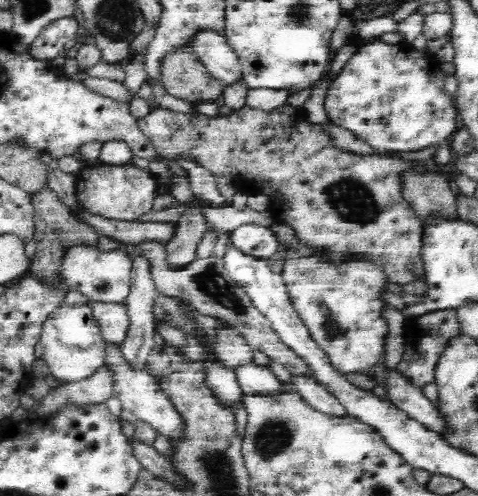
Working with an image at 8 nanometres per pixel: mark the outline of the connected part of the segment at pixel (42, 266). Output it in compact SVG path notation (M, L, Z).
M47 184L39 188L37 192L29 194L29 201L33 205L33 222L35 226L34 239L36 251L30 260L28 273L43 278L44 282L50 282L57 271L60 270L64 254L75 246L95 247L100 236L93 226L85 224L72 214L70 208L57 196L57 193Z

